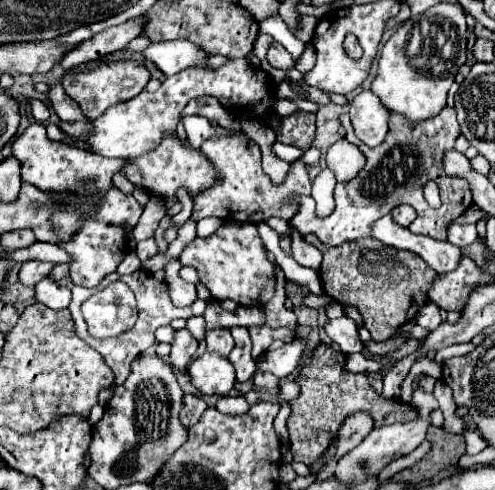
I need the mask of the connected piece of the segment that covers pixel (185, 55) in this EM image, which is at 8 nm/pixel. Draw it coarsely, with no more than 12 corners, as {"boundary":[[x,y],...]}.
{"boundary":[[188,40],[144,50],[166,76],[206,66],[208,54]]}

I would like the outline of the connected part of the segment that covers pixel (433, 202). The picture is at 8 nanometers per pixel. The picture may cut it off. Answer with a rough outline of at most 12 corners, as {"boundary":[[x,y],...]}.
{"boundary":[[426,184],[424,196],[432,208],[440,206],[438,186]]}

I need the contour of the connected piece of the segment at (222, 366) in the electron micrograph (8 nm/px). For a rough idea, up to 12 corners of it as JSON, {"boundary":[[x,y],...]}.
{"boundary":[[206,352],[188,376],[200,396],[228,396],[236,378],[230,360]]}

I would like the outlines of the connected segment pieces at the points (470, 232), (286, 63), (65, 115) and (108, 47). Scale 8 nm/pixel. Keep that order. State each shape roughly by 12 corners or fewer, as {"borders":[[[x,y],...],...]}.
{"borders":[[[456,224],[448,230],[448,242],[460,248],[478,238],[476,226]],[[280,42],[270,44],[266,60],[274,68],[294,68]],[[52,84],[46,96],[52,110],[66,122],[86,120],[80,108],[60,84]],[[142,16],[102,30],[64,54],[64,70],[122,50],[142,34]]]}

